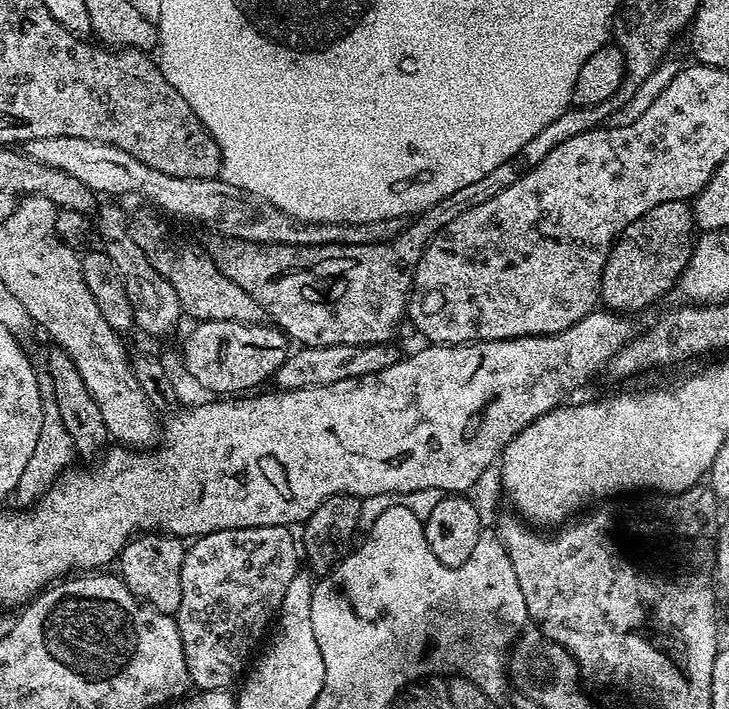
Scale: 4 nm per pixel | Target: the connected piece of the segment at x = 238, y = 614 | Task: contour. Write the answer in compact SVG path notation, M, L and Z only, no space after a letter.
M283 524L218 530L195 537L187 545L184 560L178 565L180 605L174 613L174 619L182 638L182 654L186 658L188 679L199 691L218 692L231 689L231 684L237 679L236 684L245 675L254 656L252 651L260 639L265 639L264 631L267 628L267 632L269 631L282 606L286 588L297 571L298 540L293 529Z

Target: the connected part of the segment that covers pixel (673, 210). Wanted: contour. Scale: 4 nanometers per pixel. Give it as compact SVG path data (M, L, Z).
M683 200L654 206L642 218L630 222L612 245L600 279L600 300L605 309L617 314L640 312L660 300L680 283L680 275L692 257L694 247L692 209Z

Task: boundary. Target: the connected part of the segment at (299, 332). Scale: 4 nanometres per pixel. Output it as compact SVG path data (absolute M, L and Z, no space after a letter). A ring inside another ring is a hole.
M409 226L392 241L372 245L296 245L272 244L248 241L246 238L212 234L203 251L234 282L258 302L269 317L273 316L275 327L285 337L297 340L305 348L322 346L354 346L355 344L386 344L396 332L396 323L406 316L412 290L412 272L426 245L432 241L433 229L419 232Z

